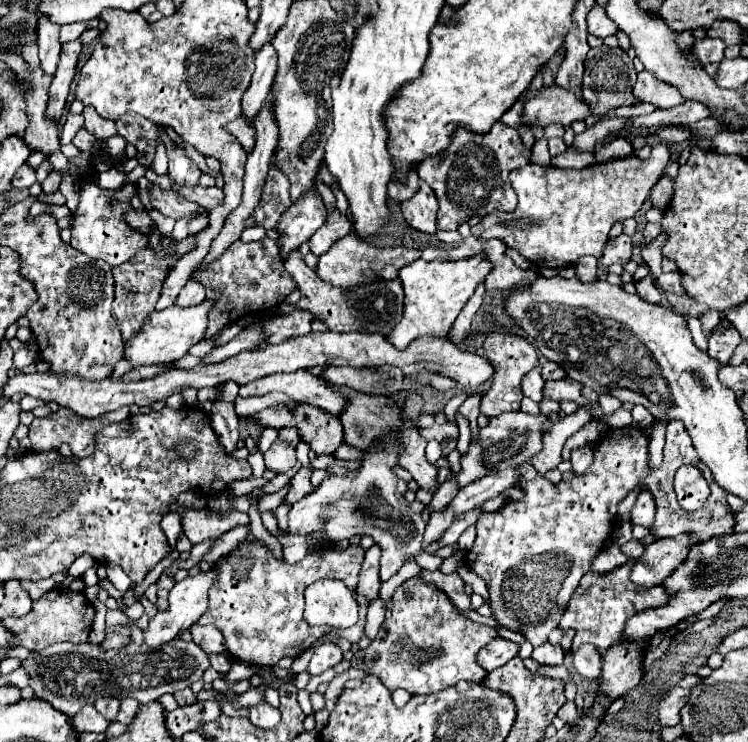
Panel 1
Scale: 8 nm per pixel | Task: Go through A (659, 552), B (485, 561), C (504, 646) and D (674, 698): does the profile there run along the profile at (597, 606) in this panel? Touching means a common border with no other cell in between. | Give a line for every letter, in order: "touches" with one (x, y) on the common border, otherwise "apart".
A: touches (636, 584)
B: touches (571, 595)
C: apart
D: apart

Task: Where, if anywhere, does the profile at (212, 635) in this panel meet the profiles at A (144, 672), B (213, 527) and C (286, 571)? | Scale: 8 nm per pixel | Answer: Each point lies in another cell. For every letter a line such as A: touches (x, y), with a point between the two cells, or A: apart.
A: touches (199, 646)
B: apart
C: touches (218, 629)

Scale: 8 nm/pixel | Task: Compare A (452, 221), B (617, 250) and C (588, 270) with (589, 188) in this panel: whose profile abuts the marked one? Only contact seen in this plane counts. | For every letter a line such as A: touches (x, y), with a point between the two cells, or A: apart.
A: touches (513, 190)
B: touches (604, 248)
C: touches (586, 257)

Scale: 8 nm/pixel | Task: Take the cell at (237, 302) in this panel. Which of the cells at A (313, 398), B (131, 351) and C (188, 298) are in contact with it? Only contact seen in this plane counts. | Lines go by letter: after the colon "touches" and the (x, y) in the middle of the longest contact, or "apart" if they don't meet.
A: apart
B: touches (209, 313)
C: touches (203, 285)

